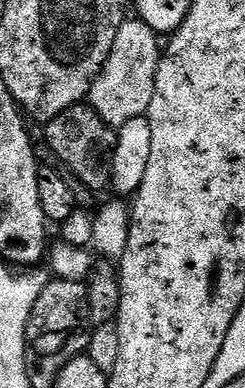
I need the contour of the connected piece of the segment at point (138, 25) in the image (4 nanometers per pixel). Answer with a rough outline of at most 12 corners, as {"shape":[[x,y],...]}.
{"shape":[[130,17],[89,89],[88,105],[114,128],[148,115],[163,53]]}

